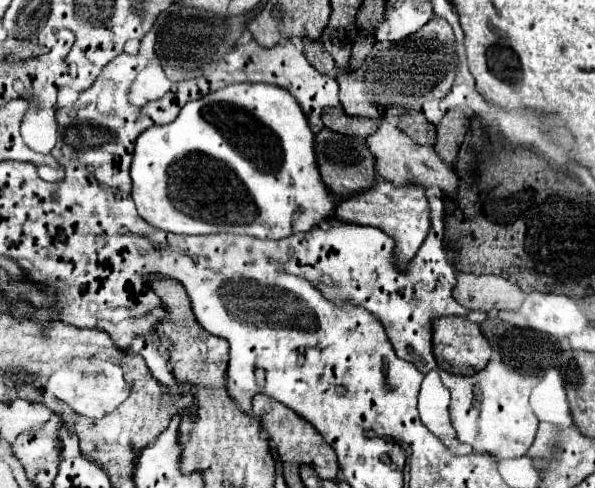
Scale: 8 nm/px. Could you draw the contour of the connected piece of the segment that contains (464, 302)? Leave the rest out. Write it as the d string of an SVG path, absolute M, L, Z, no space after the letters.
M457 274L453 298L467 310L517 310L523 302L523 292L517 284L501 276Z

